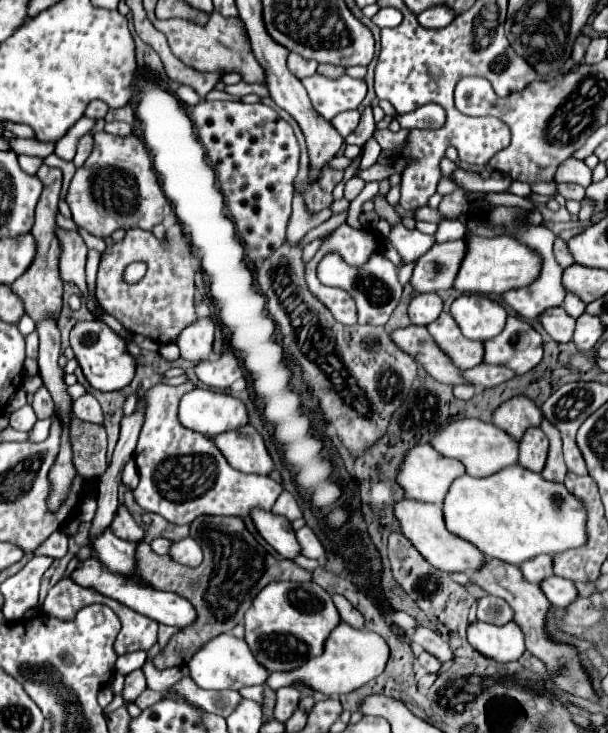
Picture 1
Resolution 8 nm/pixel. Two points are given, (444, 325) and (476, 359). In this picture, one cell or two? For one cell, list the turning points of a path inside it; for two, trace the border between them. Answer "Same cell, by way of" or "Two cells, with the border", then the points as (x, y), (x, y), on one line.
Same cell, by way of (453, 349)

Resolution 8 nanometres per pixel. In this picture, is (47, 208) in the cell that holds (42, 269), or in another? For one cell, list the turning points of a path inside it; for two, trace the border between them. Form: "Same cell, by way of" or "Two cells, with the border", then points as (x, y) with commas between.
Same cell, by way of (44, 239)

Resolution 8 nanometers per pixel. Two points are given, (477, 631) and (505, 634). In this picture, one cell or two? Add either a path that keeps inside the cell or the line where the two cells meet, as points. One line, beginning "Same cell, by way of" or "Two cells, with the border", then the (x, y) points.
Same cell, by way of (490, 631)

